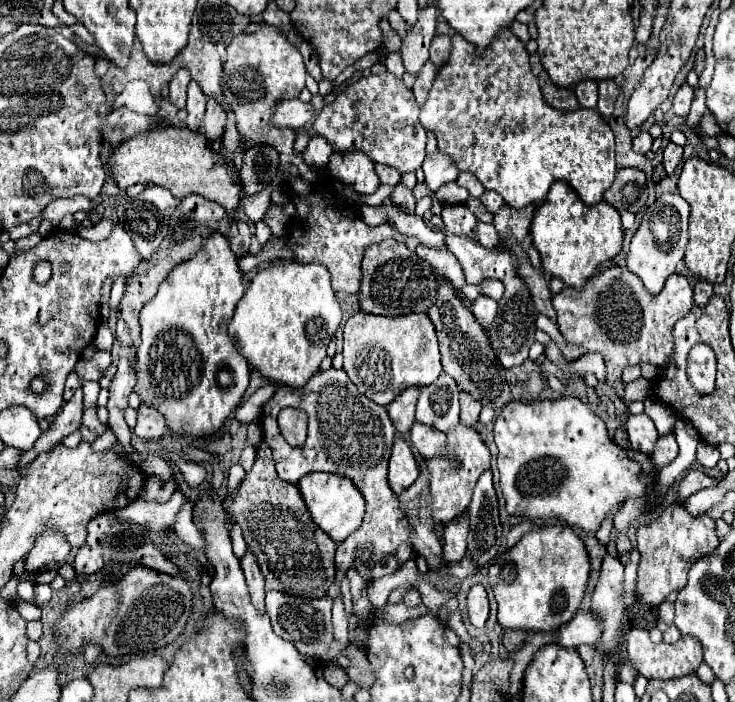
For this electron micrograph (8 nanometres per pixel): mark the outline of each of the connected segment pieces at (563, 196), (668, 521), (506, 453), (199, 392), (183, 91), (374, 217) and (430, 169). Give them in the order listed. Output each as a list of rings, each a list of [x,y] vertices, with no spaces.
[[[555,182],[551,186],[545,202],[535,212],[535,218],[531,224],[531,236],[533,236],[533,246],[541,254],[543,270],[555,278],[561,278],[565,286],[573,286],[573,288],[581,288],[587,282],[587,276],[595,274],[595,268],[601,262],[611,260],[623,248],[623,228],[621,228],[619,212],[615,212],[615,208],[611,208],[605,200],[601,200],[595,206],[583,204],[583,200],[579,200],[577,192],[567,182]]]
[[[673,502],[661,510],[661,514],[649,524],[641,524],[637,528],[637,550],[641,552],[635,598],[649,606],[659,606],[673,590],[681,590],[687,582],[687,572],[691,564],[711,554],[719,546],[719,538],[715,536],[715,522],[707,514],[691,516],[681,504]]]
[[[541,398],[525,404],[521,400],[509,402],[495,420],[495,444],[497,444],[497,468],[501,474],[501,490],[507,500],[507,512],[527,518],[563,518],[569,526],[597,532],[615,504],[621,504],[633,496],[649,498],[655,478],[653,462],[647,454],[633,452],[615,444],[609,438],[605,422],[579,398]]]
[[[213,232],[203,248],[183,264],[177,264],[167,280],[159,286],[159,292],[143,306],[141,312],[141,346],[137,348],[137,394],[143,404],[157,408],[169,428],[191,434],[195,438],[215,434],[231,412],[239,406],[249,386],[249,364],[241,356],[235,340],[229,336],[229,322],[237,302],[243,298],[243,274],[239,270],[237,256],[231,252],[225,236]]]
[[[181,68],[171,84],[169,84],[169,100],[177,106],[177,108],[185,108],[185,100],[187,100],[187,84],[189,84],[191,76],[187,72],[187,68]]]
[[[361,206],[359,212],[361,212],[361,220],[371,228],[385,222],[385,214],[383,214],[381,206]]]
[[[435,152],[425,158],[423,162],[423,172],[425,172],[425,184],[435,192],[441,184],[453,182],[459,176],[459,170],[455,164],[451,164],[449,156],[443,156],[443,152]]]

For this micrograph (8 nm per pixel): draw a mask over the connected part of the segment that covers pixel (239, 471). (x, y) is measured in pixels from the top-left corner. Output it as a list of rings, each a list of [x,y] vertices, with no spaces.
[[[237,462],[237,464],[233,464],[233,466],[229,468],[229,480],[227,480],[227,490],[229,490],[229,494],[235,492],[235,488],[239,486],[239,482],[243,480],[243,476],[245,476],[245,470],[243,470],[241,462]]]

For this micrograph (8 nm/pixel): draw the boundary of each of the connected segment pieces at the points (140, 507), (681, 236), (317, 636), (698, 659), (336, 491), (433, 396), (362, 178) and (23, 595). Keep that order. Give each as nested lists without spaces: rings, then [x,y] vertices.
[[[175,492],[175,496],[167,502],[151,502],[151,500],[135,500],[129,506],[108,512],[121,520],[127,522],[135,522],[145,526],[147,530],[171,530],[173,532],[173,524],[175,524],[175,516],[179,512],[183,504],[183,496],[179,492]]]
[[[663,194],[653,202],[653,208],[659,210],[659,226],[651,224],[651,220],[641,222],[637,228],[633,246],[627,254],[627,268],[635,272],[649,294],[659,294],[667,276],[675,272],[675,266],[683,260],[685,246],[687,246],[687,218],[689,218],[689,204],[679,194]]]
[[[267,592],[267,614],[271,616],[271,626],[273,632],[295,644],[295,648],[311,658],[323,658],[329,650],[329,644],[333,642],[333,626],[331,626],[331,598],[319,598],[319,600],[307,600],[307,598],[297,598],[289,596],[283,592]]]
[[[633,628],[627,636],[627,658],[635,664],[635,668],[641,676],[645,676],[649,680],[671,680],[671,678],[695,674],[703,662],[703,652],[701,652],[701,644],[693,636],[683,636],[675,644],[665,644],[665,642],[653,644],[649,640],[647,630]]]
[[[313,472],[313,474],[307,474],[307,476],[303,476],[299,480],[299,490],[301,490],[303,498],[305,498],[307,510],[311,512],[313,520],[317,522],[317,526],[323,532],[327,532],[327,536],[331,540],[343,542],[363,522],[363,512],[365,512],[365,506],[367,504],[363,500],[363,496],[357,492],[355,484],[347,476]]]
[[[445,372],[437,382],[419,388],[417,422],[447,432],[459,422],[459,386]]]
[[[363,152],[331,154],[327,168],[335,178],[351,186],[361,196],[373,194],[379,188],[379,176],[375,174],[371,160]]]
[[[21,580],[21,582],[19,582],[19,600],[33,604],[33,602],[35,602],[35,590],[33,590],[33,588],[35,588],[33,582]]]

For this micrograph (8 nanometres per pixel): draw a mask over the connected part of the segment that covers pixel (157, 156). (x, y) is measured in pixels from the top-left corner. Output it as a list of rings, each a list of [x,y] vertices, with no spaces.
[[[163,126],[121,142],[111,156],[111,174],[121,190],[127,190],[139,182],[153,182],[167,188],[175,198],[199,194],[211,202],[221,204],[227,212],[233,212],[243,196],[243,184],[237,178],[235,170],[215,170],[217,164],[223,162],[225,158],[221,154],[215,154],[209,148],[207,138],[199,132]]]

